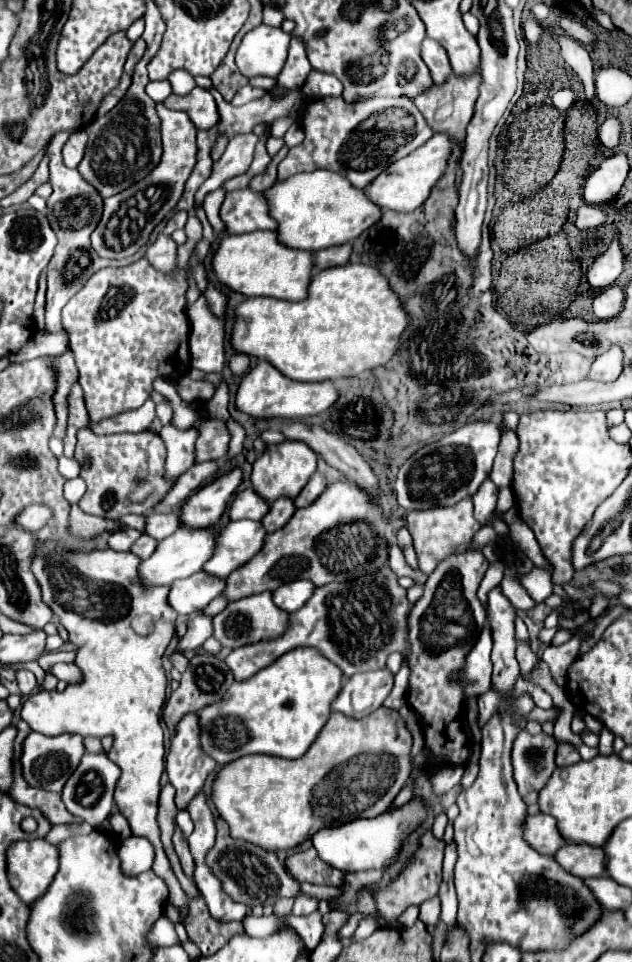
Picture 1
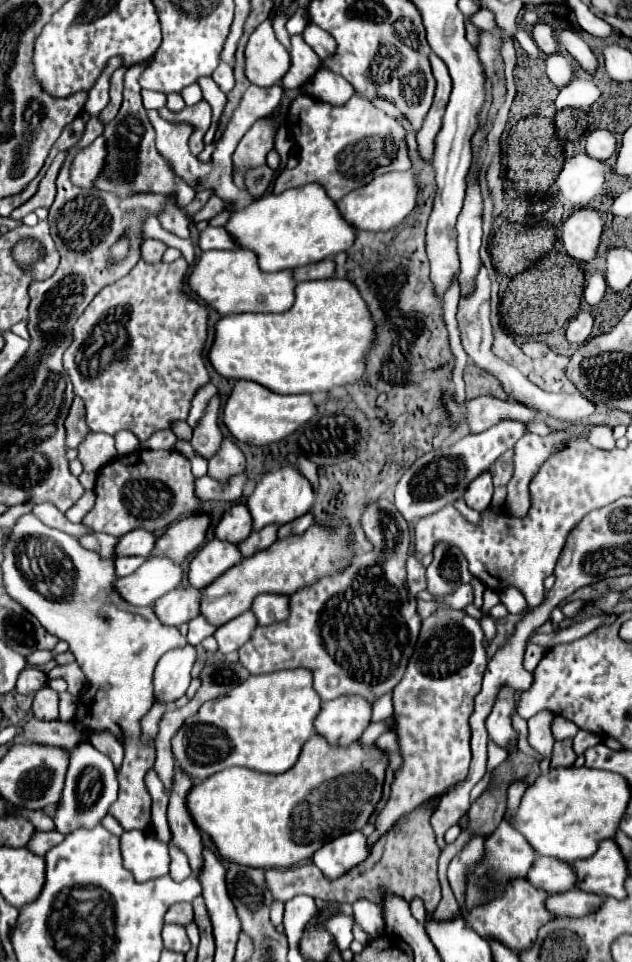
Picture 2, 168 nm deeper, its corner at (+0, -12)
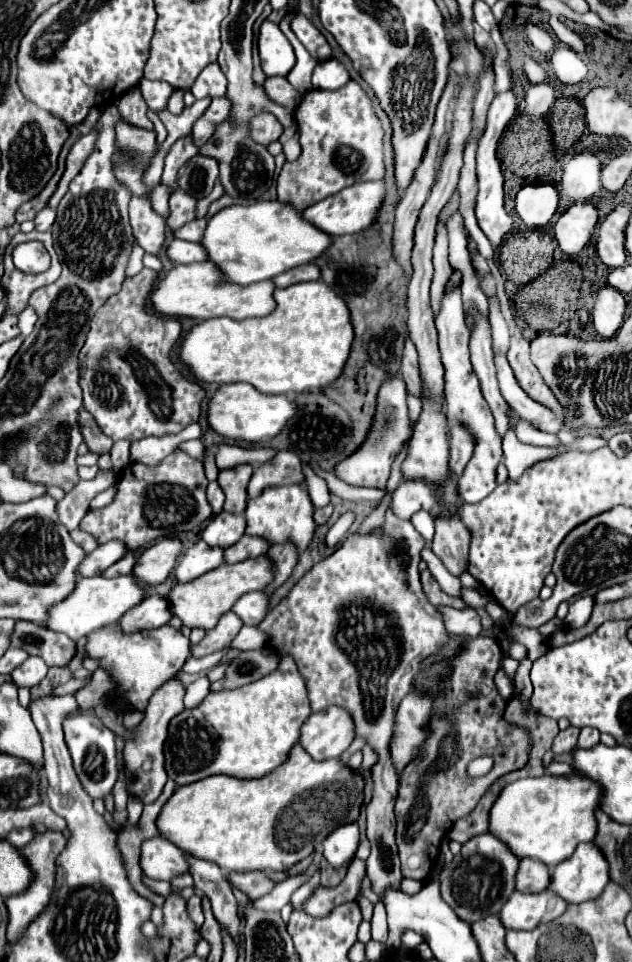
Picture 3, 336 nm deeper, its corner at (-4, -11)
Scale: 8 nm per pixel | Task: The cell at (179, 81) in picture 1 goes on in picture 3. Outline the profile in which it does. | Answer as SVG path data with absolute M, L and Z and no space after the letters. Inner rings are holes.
M174 91L174 93L172 93L172 97L170 97L170 101L168 101L168 111L170 111L170 113L174 113L174 115L182 113L182 109L184 109L182 95L184 95L184 91Z

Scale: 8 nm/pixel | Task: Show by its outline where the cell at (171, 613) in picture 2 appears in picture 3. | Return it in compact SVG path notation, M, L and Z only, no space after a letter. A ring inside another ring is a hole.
M148 595L140 605L126 611L120 619L124 631L136 629L156 629L170 621L172 613L168 611L168 601L162 595Z

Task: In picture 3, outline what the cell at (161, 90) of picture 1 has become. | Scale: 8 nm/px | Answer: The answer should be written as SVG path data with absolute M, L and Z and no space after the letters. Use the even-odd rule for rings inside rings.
M141 79L139 87L144 97L148 109L156 113L160 109L166 109L168 97L174 93L174 89L170 85L166 85L164 81L150 81L150 79Z

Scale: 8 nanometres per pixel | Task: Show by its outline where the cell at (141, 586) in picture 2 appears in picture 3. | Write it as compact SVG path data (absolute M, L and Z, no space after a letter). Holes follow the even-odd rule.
M104 575L84 577L82 581L76 583L76 589L68 599L64 599L62 603L58 603L50 609L50 619L46 621L46 625L50 629L54 629L58 633L66 633L74 641L78 641L80 637L92 633L94 629L100 629L110 623L118 623L120 617L128 609L138 605L146 595L148 595L148 587L138 585L134 581L134 575L122 575L122 577L114 577L114 579L108 579Z

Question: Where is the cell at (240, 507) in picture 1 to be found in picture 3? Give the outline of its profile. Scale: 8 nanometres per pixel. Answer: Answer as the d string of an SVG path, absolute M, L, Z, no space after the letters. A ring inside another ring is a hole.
M218 513L210 525L204 529L202 539L208 545L218 545L218 547L230 547L234 545L246 531L246 517L244 515L234 515L234 513Z

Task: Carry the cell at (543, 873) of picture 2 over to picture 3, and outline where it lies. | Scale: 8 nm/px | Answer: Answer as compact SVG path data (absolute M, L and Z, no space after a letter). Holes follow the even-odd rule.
M522 859L516 875L516 889L522 893L538 893L546 891L546 885L550 885L550 867L534 859Z

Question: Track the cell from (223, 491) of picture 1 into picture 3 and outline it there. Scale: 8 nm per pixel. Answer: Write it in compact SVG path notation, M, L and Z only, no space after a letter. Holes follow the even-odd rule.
M178 537L160 539L152 547L144 549L132 569L136 581L140 581L146 587L154 587L154 585L166 581L166 577L174 569L174 563L180 557L180 553L182 553L182 541Z

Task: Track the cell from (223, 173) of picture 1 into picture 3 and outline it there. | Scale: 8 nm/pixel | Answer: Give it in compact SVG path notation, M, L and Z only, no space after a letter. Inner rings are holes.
M260 113L250 121L250 137L260 145L268 147L272 141L278 141L282 133L284 133L284 127L272 113Z

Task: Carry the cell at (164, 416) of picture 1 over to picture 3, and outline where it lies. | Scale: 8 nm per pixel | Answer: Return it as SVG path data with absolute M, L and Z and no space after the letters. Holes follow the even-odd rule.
M200 439L198 441L184 441L178 445L178 449L188 453L190 457L198 457L198 459L202 459L202 455L204 455L204 445Z

